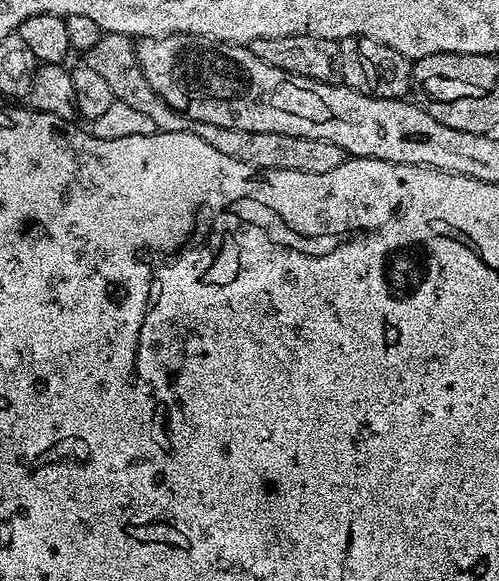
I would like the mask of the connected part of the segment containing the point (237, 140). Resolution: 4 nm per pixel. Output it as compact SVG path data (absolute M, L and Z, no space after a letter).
M102 32L99 41L84 52L84 62L88 66L92 66L92 70L98 71L108 81L108 87L111 88L115 100L134 107L139 114L144 114L147 118L152 118L157 131L191 132L196 134L196 138L204 138L204 142L208 142L208 146L216 146L216 150L220 150L220 154L228 154L228 158L236 158L236 162L240 162L247 169L265 170L271 168L272 170L300 170L301 172L311 172L312 174L328 174L328 170L336 170L336 166L340 166L348 158L346 151L340 146L336 146L336 142L325 140L324 138L304 138L303 136L293 136L292 134L228 130L224 126L212 126L208 122L188 119L184 112L177 112L172 106L168 106L168 102L164 102L160 98L160 94L156 94L156 90L152 90L152 86L148 86L148 78L144 78L144 70L140 70L138 65L135 41L124 34Z

